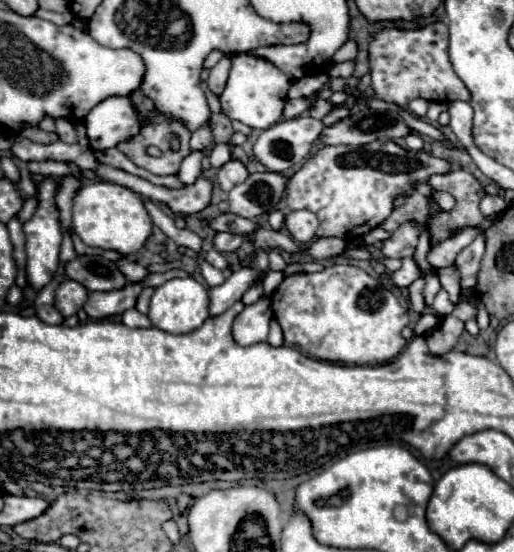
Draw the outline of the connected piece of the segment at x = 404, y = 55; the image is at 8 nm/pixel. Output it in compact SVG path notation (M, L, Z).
M433 22L419 30L381 30L369 44L369 62L375 94L399 106L407 106L413 98L433 102L469 100L469 90L453 72L449 62L449 30L443 22Z

